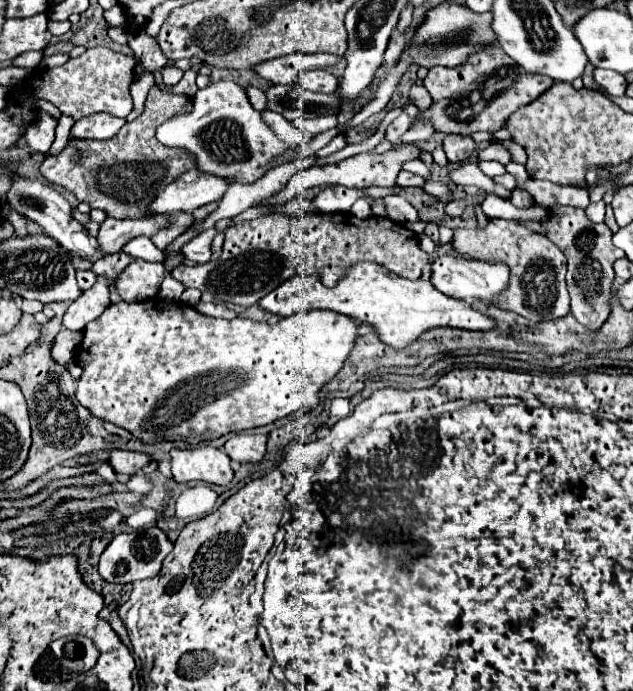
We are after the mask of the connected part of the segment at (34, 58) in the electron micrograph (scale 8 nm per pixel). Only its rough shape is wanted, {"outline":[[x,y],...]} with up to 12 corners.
{"outline":[[22,52],[12,60],[12,66],[36,68],[42,52]]}

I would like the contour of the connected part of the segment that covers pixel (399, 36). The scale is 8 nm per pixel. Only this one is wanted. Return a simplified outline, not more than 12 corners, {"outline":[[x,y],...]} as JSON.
{"outline":[[394,32],[384,62],[396,66],[396,60],[406,50],[404,34]]}

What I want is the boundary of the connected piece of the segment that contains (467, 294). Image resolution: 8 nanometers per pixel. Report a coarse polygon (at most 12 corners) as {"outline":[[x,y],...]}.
{"outline":[[432,262],[432,286],[450,298],[494,300],[510,280],[502,262]]}

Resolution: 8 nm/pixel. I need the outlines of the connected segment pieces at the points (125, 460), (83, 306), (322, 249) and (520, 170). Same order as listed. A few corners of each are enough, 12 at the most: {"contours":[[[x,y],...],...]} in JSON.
{"contours":[[[118,450],[108,460],[114,472],[134,474],[150,462],[144,452]],[[94,282],[64,314],[82,330],[110,304],[110,282]],[[346,212],[226,228],[220,258],[172,276],[246,308],[296,274],[334,286],[372,260],[418,280],[412,230]],[[514,162],[506,166],[520,186],[530,180],[526,168]]]}

